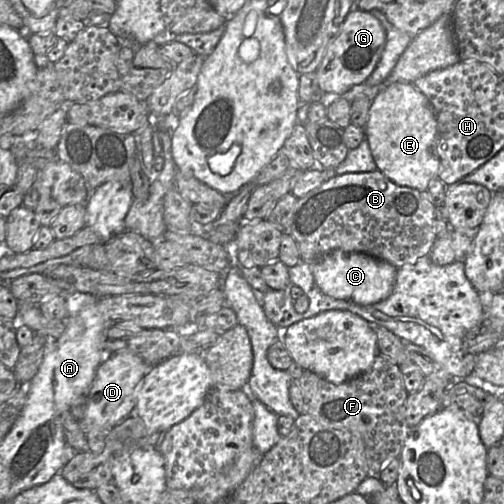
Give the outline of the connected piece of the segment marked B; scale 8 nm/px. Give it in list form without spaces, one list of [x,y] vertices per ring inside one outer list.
[[[378,169],[372,172],[345,173],[330,178],[320,187],[310,191],[301,198],[298,198],[296,205],[294,206],[294,213],[291,218],[290,225],[288,226],[286,232],[288,232],[297,243],[300,259],[303,262],[314,262],[328,253],[339,250],[344,252],[369,254],[378,259],[385,260],[393,264],[396,268],[399,268],[404,264],[416,262],[422,256],[429,255],[429,252],[438,237],[435,230],[434,207],[435,206],[429,200],[429,193],[427,190],[420,191],[410,187],[397,185]]]

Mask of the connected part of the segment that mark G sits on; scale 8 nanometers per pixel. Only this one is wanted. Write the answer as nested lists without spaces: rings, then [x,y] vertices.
[[[353,7],[346,15],[339,32],[328,44],[316,70],[317,81],[324,94],[342,95],[352,86],[365,82],[375,69],[385,42],[386,33],[381,22],[369,11]]]

